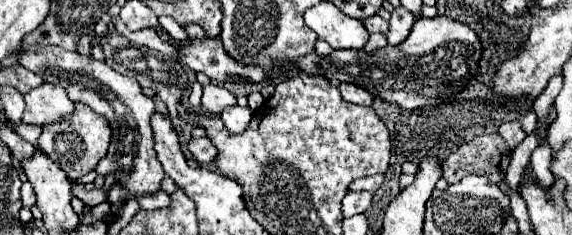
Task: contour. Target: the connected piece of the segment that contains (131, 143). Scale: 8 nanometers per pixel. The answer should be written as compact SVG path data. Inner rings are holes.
M30 46L28 50L16 52L18 64L42 76L48 84L64 86L72 102L86 102L98 114L108 118L112 128L110 150L102 162L98 162L96 172L102 176L114 174L116 184L128 190L126 200L138 200L140 196L150 196L160 192L160 182L164 178L162 166L154 154L154 138L150 118L154 114L154 100L142 94L140 84L134 78L122 76L104 62L94 60L92 56L82 56L60 46ZM122 106L124 110L118 110Z

